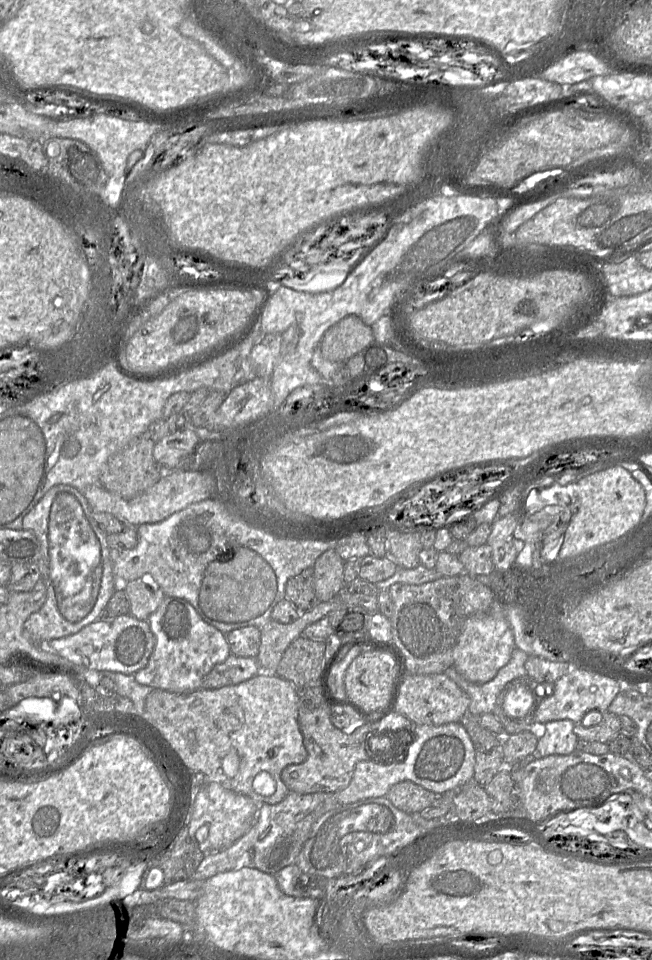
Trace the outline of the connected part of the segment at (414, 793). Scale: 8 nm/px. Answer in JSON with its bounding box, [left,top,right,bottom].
[386,780,435,813]

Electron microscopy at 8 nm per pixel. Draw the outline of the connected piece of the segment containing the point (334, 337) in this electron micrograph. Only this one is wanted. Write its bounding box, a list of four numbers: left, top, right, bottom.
[320,315,374,362]

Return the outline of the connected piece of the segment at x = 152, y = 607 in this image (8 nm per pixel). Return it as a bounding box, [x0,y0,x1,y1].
[125,575,166,620]

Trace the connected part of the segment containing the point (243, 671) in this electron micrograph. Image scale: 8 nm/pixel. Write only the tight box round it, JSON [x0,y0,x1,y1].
[201,654,260,689]

